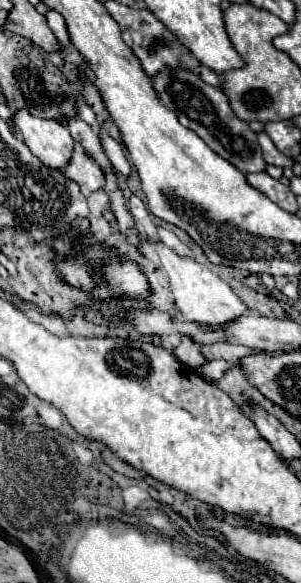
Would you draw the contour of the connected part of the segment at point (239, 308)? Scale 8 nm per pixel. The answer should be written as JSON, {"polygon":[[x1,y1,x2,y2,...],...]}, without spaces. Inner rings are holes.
{"polygon":[[156,243,154,249,162,261,162,267,168,271,170,289,172,289,172,295,176,301,176,309,180,309,180,313,178,313,180,319,204,325,208,329,218,329,230,321,236,321,238,317,242,317,246,313,248,307,244,305,244,301,218,275,214,275,206,265,200,265,194,259,178,257,164,243]]}

